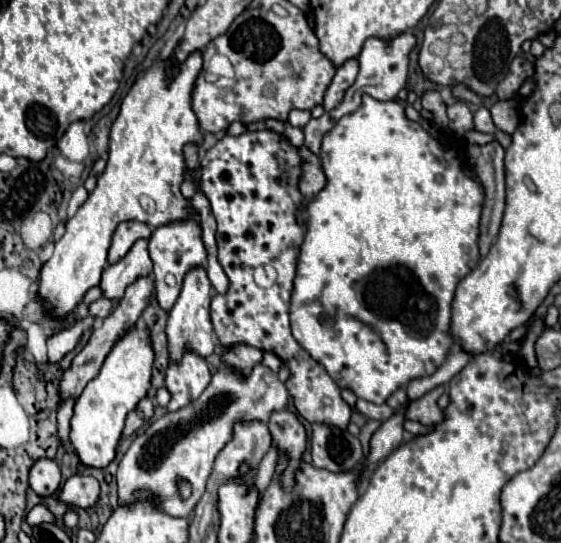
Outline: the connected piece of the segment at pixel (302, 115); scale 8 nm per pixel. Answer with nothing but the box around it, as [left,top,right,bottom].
[289,109,311,127]

